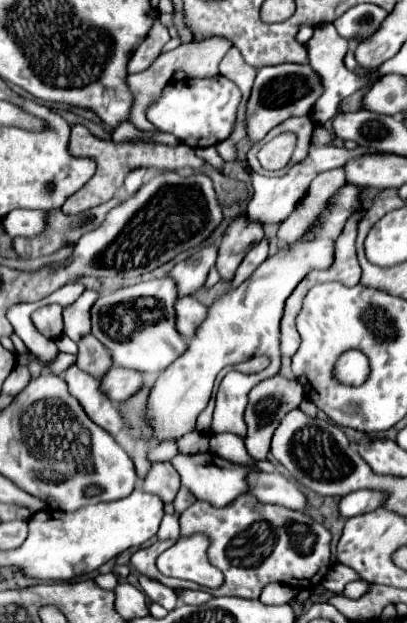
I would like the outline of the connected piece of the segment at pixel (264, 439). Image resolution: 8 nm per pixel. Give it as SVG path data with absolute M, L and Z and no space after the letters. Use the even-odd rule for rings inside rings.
M281 375L265 379L251 389L249 403L247 403L247 409L245 409L245 423L247 423L245 447L247 447L251 457L255 457L255 459L265 459L267 457L271 437L273 437L275 429L279 427L283 417L303 401L303 397L305 397L303 387L299 387L299 383L295 379L285 379ZM287 395L289 395L289 399L287 399Z

